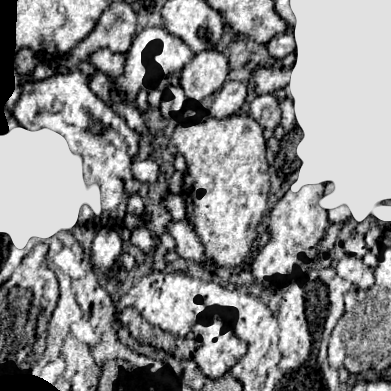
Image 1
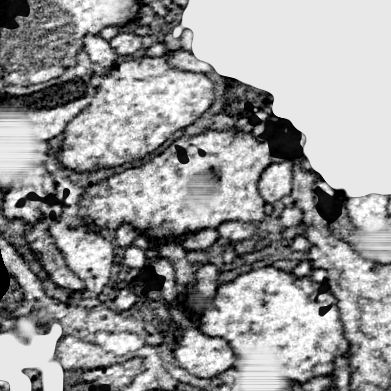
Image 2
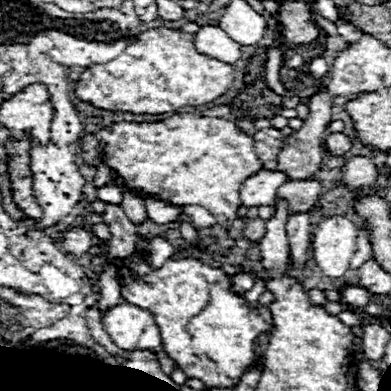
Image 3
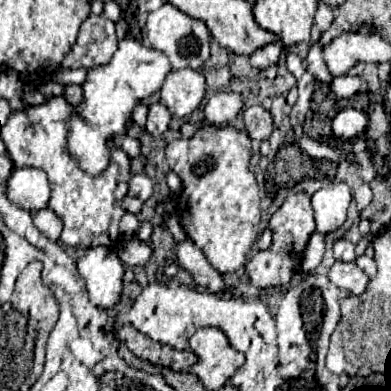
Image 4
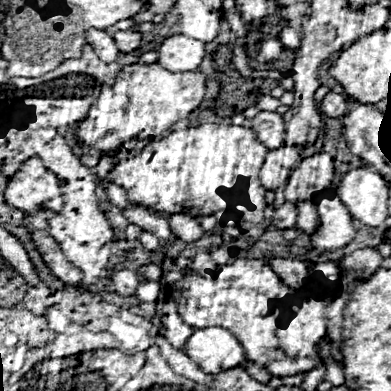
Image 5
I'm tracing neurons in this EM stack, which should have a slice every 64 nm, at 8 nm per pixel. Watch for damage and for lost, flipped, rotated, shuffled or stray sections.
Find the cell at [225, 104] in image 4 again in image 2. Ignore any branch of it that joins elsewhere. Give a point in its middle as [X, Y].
[274, 183]

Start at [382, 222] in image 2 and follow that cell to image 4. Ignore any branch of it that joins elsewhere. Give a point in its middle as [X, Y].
[185, 41]

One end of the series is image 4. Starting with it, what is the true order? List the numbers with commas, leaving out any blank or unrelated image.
4, 1, 5, 3, 2

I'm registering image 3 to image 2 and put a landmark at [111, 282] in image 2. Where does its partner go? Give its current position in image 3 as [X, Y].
[69, 222]

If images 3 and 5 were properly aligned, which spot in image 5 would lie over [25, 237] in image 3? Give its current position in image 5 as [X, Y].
[76, 303]

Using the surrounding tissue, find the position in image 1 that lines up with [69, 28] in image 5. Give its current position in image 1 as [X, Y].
[374, 302]

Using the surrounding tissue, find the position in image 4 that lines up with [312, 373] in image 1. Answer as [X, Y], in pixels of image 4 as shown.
[312, 379]

